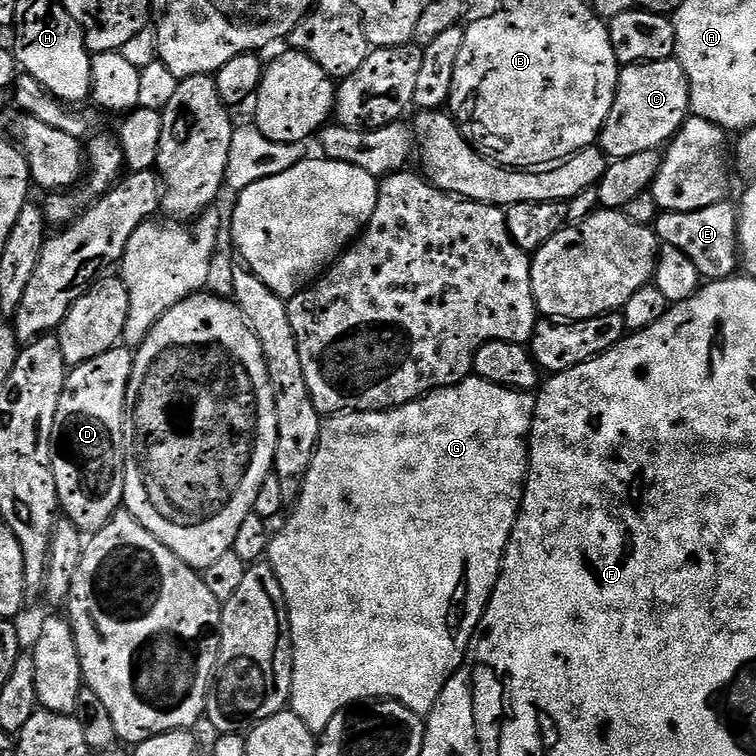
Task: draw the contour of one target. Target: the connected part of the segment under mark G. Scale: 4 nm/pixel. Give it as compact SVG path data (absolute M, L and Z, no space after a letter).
M475 374L468 377L460 384L449 388L438 388L435 392L427 393L420 399L403 404L397 408L386 408L383 412L341 412L332 414L323 421L320 430L320 441L316 447L314 458L310 462L310 470L306 474L306 482L300 491L300 497L291 505L287 513L288 521L280 528L280 533L273 535L268 541L266 553L267 563L272 565L274 574L278 574L278 586L282 586L284 605L288 611L288 634L292 637L292 699L290 710L306 722L306 726L313 734L319 734L326 730L330 718L338 714L343 708L350 708L353 704L367 702L369 700L396 700L402 706L414 710L420 717L427 717L432 707L438 702L446 682L463 665L465 655L468 651L468 643L476 633L478 622L486 610L488 600L492 596L494 586L500 577L500 567L504 561L504 551L512 537L512 531L516 525L516 516L520 512L520 503L524 497L524 482L528 479L528 438L532 434L532 415L536 409L535 395L526 392L515 392L513 388L494 386L494 382L486 382L482 377Z

